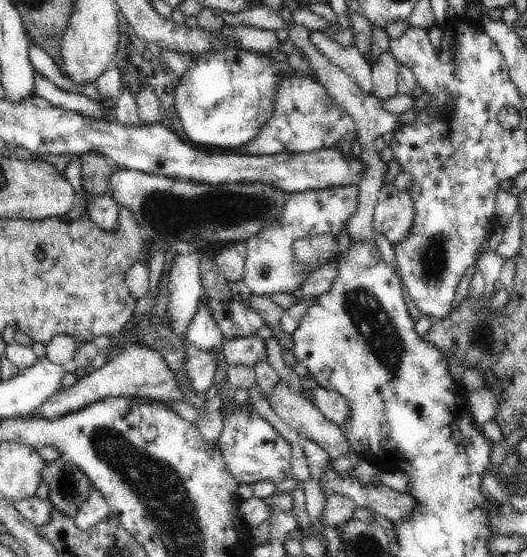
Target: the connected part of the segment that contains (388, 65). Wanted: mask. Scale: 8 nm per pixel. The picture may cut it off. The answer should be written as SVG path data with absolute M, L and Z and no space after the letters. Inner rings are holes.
M390 50L382 52L372 65L372 94L380 100L387 100L397 95L398 65Z

